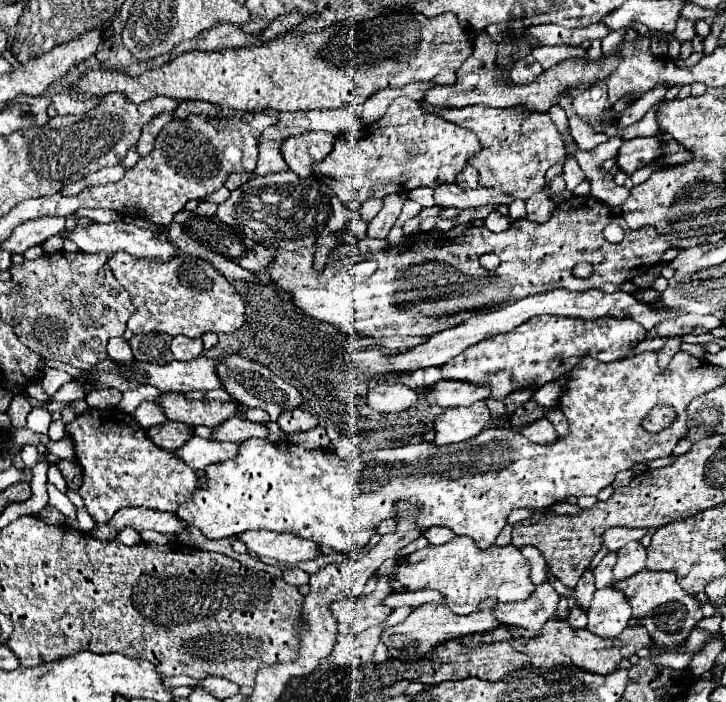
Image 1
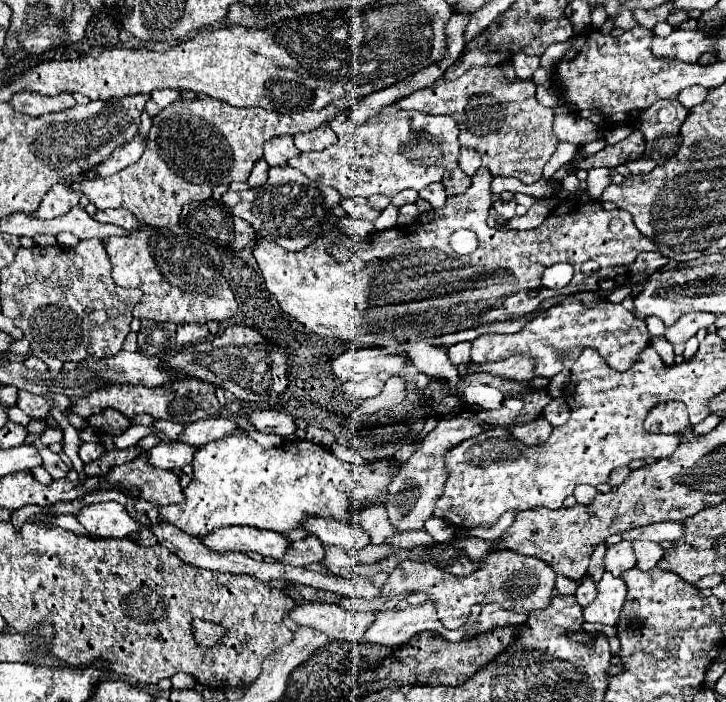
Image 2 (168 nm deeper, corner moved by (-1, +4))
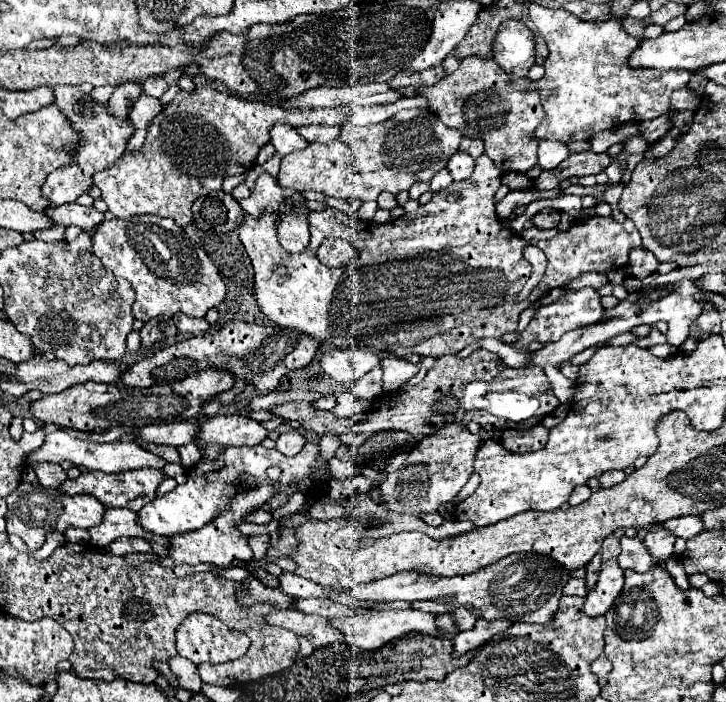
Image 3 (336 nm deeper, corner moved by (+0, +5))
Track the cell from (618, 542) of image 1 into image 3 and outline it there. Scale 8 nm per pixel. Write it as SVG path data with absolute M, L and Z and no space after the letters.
M688 515L688 517L676 517L668 523L664 523L664 529L668 529L668 533L682 537L682 539L692 539L702 531L702 519Z

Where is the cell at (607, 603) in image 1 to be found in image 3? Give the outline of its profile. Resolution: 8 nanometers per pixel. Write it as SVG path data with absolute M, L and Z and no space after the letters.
M616 559L606 561L602 565L602 569L600 569L598 583L586 595L584 613L588 617L600 617L600 615L604 615L612 607L614 599L620 595L622 585L624 585L624 571L618 567Z

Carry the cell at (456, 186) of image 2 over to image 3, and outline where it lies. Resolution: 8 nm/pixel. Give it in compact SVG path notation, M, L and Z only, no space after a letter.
M456 153L448 161L448 171L450 171L454 181L464 181L474 171L474 159L470 155L466 155L466 153Z

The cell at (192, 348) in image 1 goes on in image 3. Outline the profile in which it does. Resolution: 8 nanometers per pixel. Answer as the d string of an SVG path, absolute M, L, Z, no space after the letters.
M178 313L174 317L174 325L176 325L178 333L192 333L192 335L194 333L204 333L204 331L210 329L206 319L192 319L192 317L184 315L184 313Z

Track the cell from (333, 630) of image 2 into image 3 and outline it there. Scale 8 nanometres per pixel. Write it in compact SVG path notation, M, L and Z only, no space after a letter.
M292 607L270 611L266 615L266 621L270 625L290 629L296 635L310 639L314 647L324 647L334 641L344 641L344 635L340 633L340 629L330 625L330 619L320 617L320 615L308 615L298 609L292 609Z

